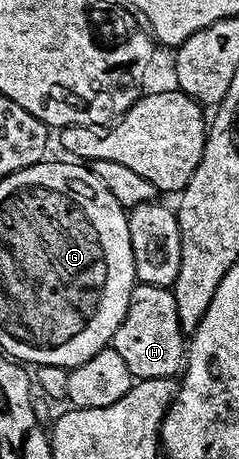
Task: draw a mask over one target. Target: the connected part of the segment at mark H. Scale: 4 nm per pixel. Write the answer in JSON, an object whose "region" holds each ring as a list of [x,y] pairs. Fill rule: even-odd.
{"region":[[[135,284],[128,299],[128,311],[114,333],[112,348],[120,351],[135,379],[174,377],[184,365],[184,334],[176,315],[176,299],[170,289]]]}

